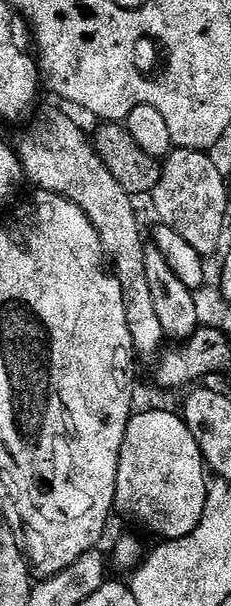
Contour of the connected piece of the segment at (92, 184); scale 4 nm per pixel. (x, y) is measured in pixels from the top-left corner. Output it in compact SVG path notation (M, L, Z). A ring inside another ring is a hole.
M47 109L39 117L39 122L20 139L19 145L17 144L17 152L19 155L19 161L23 165L23 171L28 182L32 181L33 184L39 185L38 187L44 193L56 193L62 197L68 197L77 207L81 207L81 211L86 215L89 220L93 223L97 235L99 236L99 243L103 247L104 254L115 264L115 269L113 268L113 275L121 283L121 291L123 292L123 298L125 299L125 323L129 327L129 335L133 335L133 347L135 348L136 354L140 358L152 357L152 359L158 358L160 354L164 352L165 349L165 338L163 335L163 328L161 323L157 319L157 311L153 307L153 294L149 291L149 279L145 276L145 240L143 241L143 233L139 230L139 217L135 214L135 205L133 202L132 194L125 191L125 187L121 187L121 183L117 183L117 179L113 179L113 171L109 171L109 167L105 167L105 163L101 159L101 155L97 155L95 150L95 142L86 133L73 118L67 113L62 113L59 109Z

